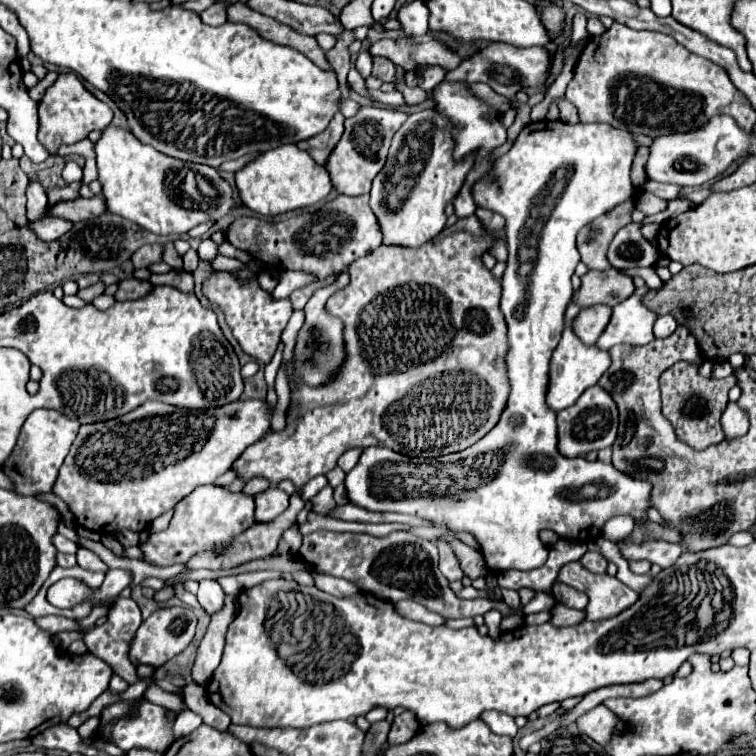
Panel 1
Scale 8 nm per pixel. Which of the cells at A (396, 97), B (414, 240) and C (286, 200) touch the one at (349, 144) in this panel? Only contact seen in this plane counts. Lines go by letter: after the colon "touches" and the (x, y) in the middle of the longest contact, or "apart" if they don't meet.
A: touches (393, 106)
B: touches (387, 153)
C: touches (329, 176)

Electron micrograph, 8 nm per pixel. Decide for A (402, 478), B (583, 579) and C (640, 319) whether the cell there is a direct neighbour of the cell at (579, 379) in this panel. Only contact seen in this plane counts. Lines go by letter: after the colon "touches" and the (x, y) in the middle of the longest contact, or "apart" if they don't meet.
A: touches (549, 371)
B: apart
C: touches (600, 348)

